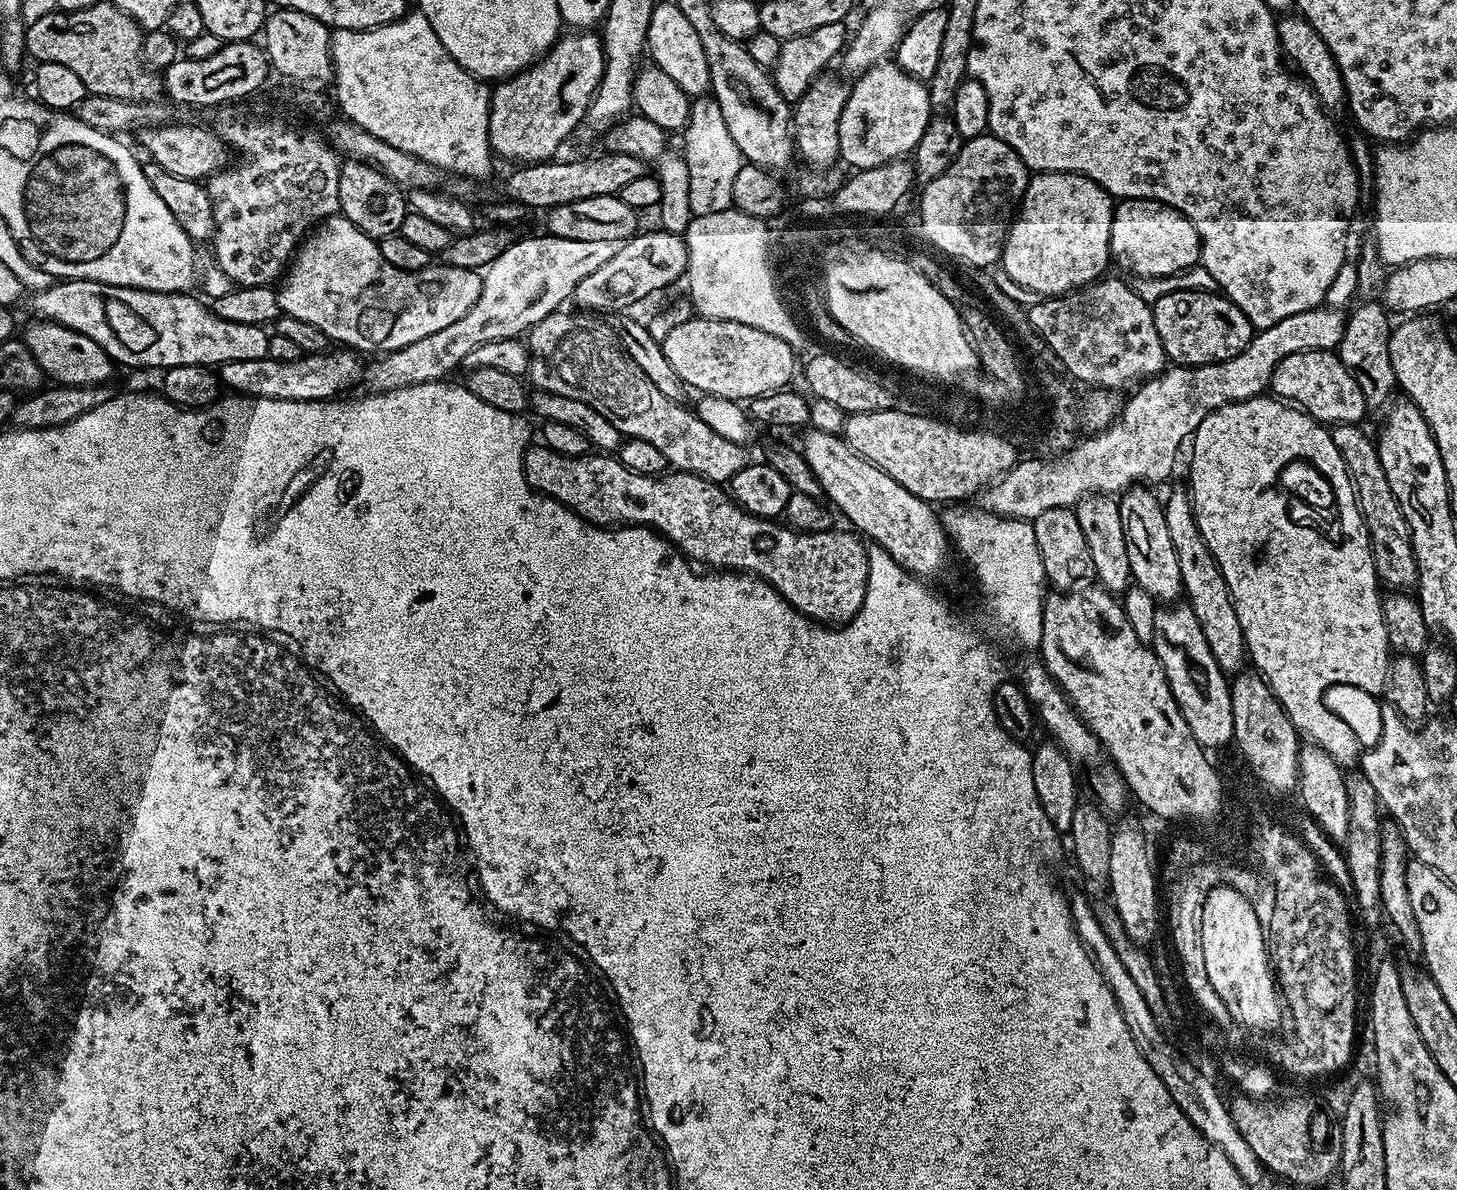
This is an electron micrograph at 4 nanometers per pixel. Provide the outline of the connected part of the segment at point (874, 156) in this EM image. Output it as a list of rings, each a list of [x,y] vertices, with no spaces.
[[[881,62],[873,68],[867,68],[855,77],[856,85],[850,88],[838,122],[838,142],[840,143],[840,160],[848,163],[852,170],[878,167],[907,157],[916,151],[919,140],[934,116],[932,103],[923,80],[915,80],[906,74],[894,62]]]

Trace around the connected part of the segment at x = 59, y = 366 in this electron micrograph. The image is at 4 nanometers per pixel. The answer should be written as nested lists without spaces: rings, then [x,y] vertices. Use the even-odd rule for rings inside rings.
[[[36,318],[33,321],[33,324],[22,333],[22,339],[30,354],[34,354],[34,362],[38,362],[49,381],[66,387],[90,387],[107,385],[112,380],[110,378],[114,361],[106,354],[106,350],[102,350],[102,346],[98,346],[98,342],[53,320]]]

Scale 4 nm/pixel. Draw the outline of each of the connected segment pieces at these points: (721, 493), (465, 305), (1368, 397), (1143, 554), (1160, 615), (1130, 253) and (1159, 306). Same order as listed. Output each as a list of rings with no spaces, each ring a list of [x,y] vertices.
[[[536,442],[533,448],[532,445],[525,447],[524,476],[535,492],[564,504],[590,524],[651,528],[675,544],[685,558],[697,565],[760,577],[774,586],[790,606],[818,624],[839,626],[848,623],[854,614],[858,614],[866,598],[870,552],[867,547],[864,549],[865,541],[855,531],[797,532],[787,523],[750,514],[721,485],[692,472],[669,470],[663,476],[634,474],[634,470],[626,470],[626,466],[622,466],[622,462],[612,454],[563,456],[547,448],[543,442]]]
[[[337,214],[328,217],[327,220],[314,228],[297,249],[295,258],[291,261],[289,270],[285,275],[283,281],[283,284],[285,284],[278,290],[277,307],[285,315],[299,318],[302,322],[309,322],[312,326],[317,326],[318,330],[322,330],[329,338],[329,341],[333,343],[340,342],[342,344],[339,345],[348,347],[356,352],[376,352],[374,354],[383,354],[405,348],[416,341],[421,341],[422,338],[429,337],[430,334],[437,333],[438,330],[444,330],[446,326],[450,326],[458,318],[462,318],[463,314],[466,314],[474,306],[474,302],[478,300],[478,295],[481,293],[482,280],[483,275],[478,270],[464,270],[462,267],[450,267],[445,264],[431,264],[420,271],[399,270],[396,266],[391,266],[386,258],[383,258],[380,245],[377,241],[370,239],[364,231],[358,230],[349,219]]]
[[[1379,299],[1358,304],[1347,313],[1345,332],[1338,347],[1338,355],[1346,370],[1350,370],[1354,382],[1358,382],[1365,405],[1369,409],[1383,409],[1393,399],[1392,391],[1395,393],[1398,388],[1394,378],[1394,366],[1390,366],[1390,334],[1393,325],[1388,324],[1389,313]]]
[[[1132,486],[1119,497],[1122,530],[1126,530],[1126,550],[1130,554],[1130,570],[1135,587],[1144,590],[1157,602],[1172,602],[1182,592],[1178,554],[1174,554],[1174,542],[1170,542],[1164,504],[1161,497],[1159,500],[1151,490],[1148,486]]]
[[[1184,602],[1161,607],[1154,618],[1150,647],[1160,659],[1174,702],[1178,702],[1178,710],[1182,710],[1182,718],[1186,718],[1186,726],[1190,726],[1190,734],[1194,734],[1201,748],[1211,750],[1227,744],[1229,747],[1234,730],[1230,680],[1218,662],[1214,662],[1210,646],[1206,646],[1202,635],[1202,626],[1198,626],[1198,618],[1194,618],[1194,610]]]
[[[1120,200],[1112,209],[1110,226],[1110,256],[1120,268],[1133,272],[1133,277],[1177,276],[1188,268],[1200,264],[1200,239],[1198,230],[1176,208],[1166,206],[1157,200]]]
[[[1171,292],[1152,305],[1154,326],[1173,365],[1220,363],[1241,354],[1251,342],[1254,329],[1246,314],[1223,294],[1216,292]]]

